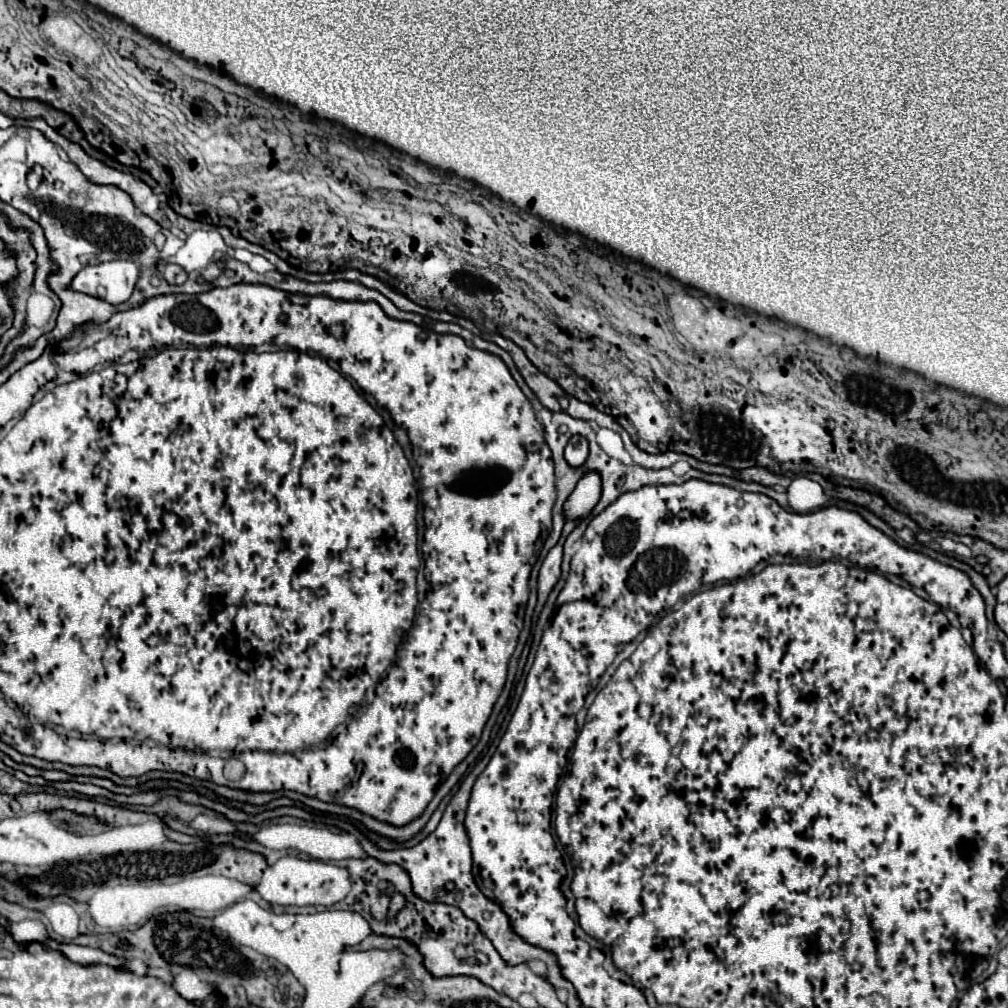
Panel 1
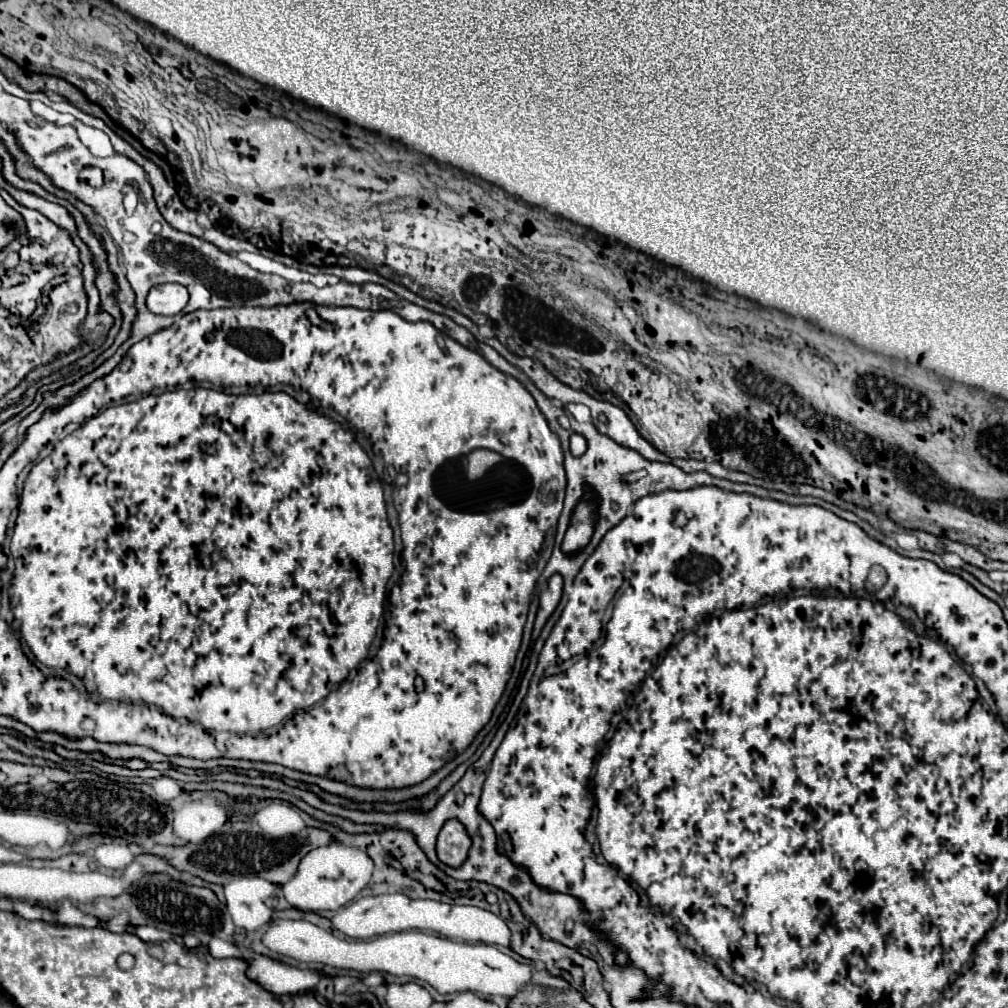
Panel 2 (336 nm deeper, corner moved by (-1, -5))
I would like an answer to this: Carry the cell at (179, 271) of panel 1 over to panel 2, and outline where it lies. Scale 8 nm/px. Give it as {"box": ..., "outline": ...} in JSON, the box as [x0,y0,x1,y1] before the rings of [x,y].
{"box":[145,283,189,315],"outline":[[[161,283],[153,287],[145,299],[147,309],[157,315],[177,315],[189,301],[189,293],[179,283]]]}

